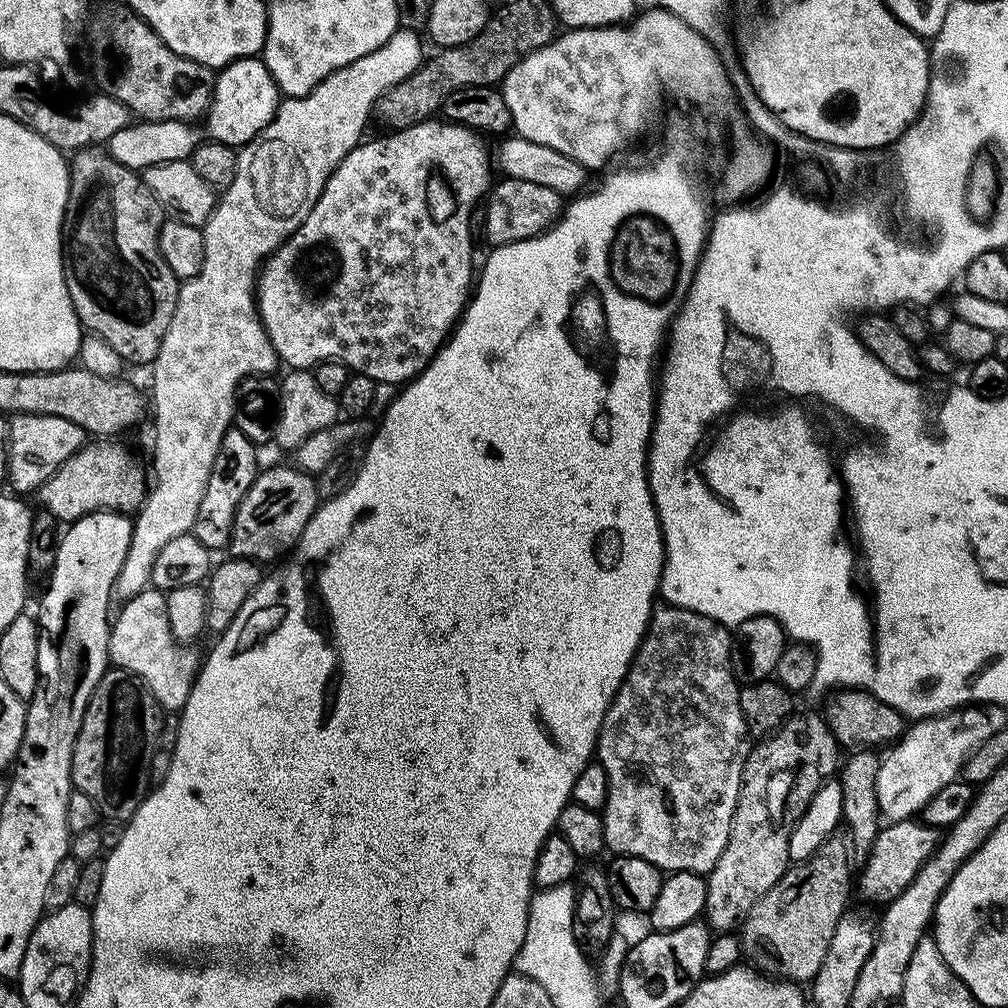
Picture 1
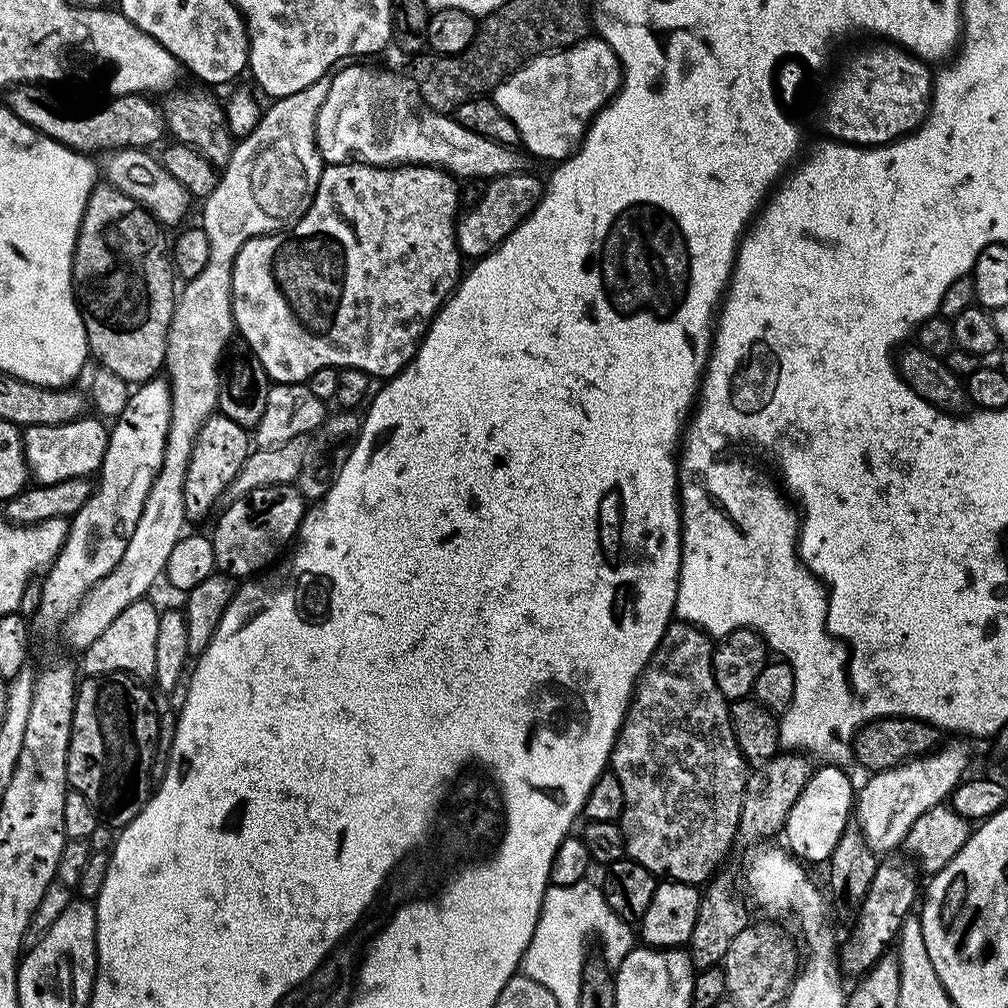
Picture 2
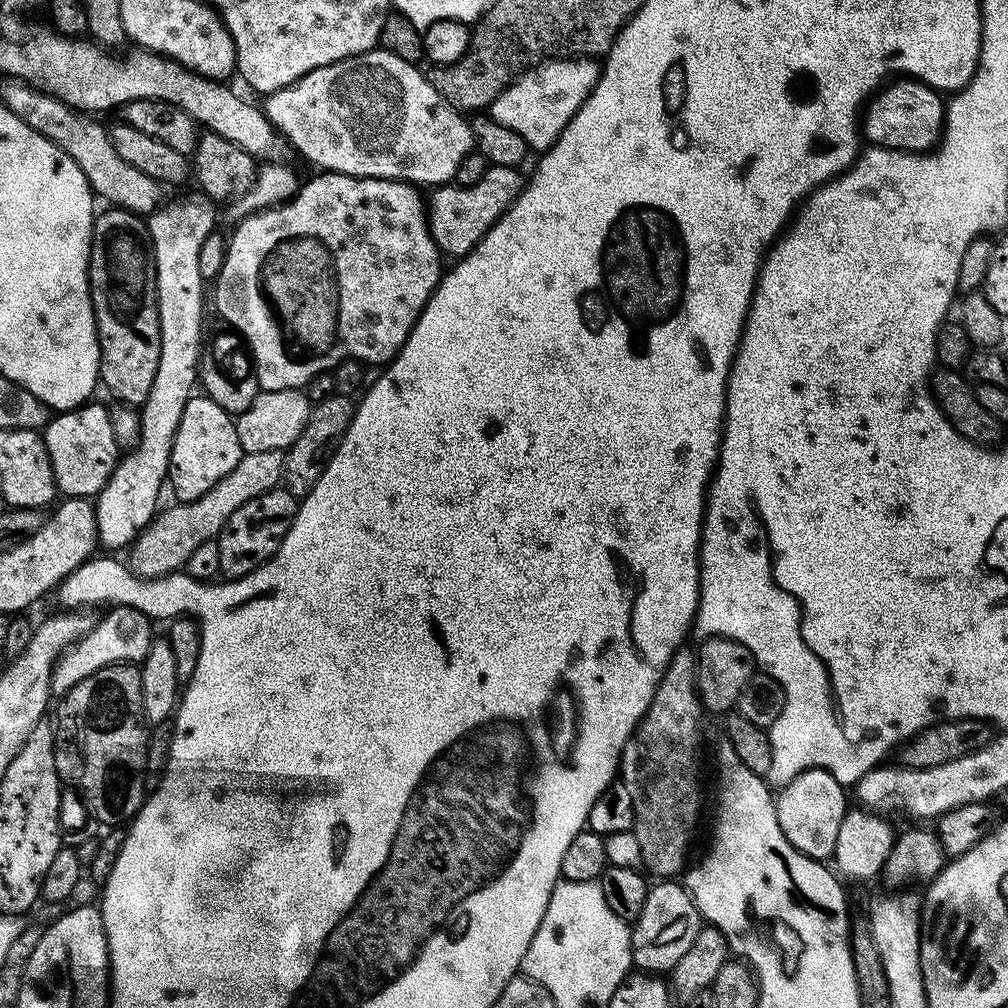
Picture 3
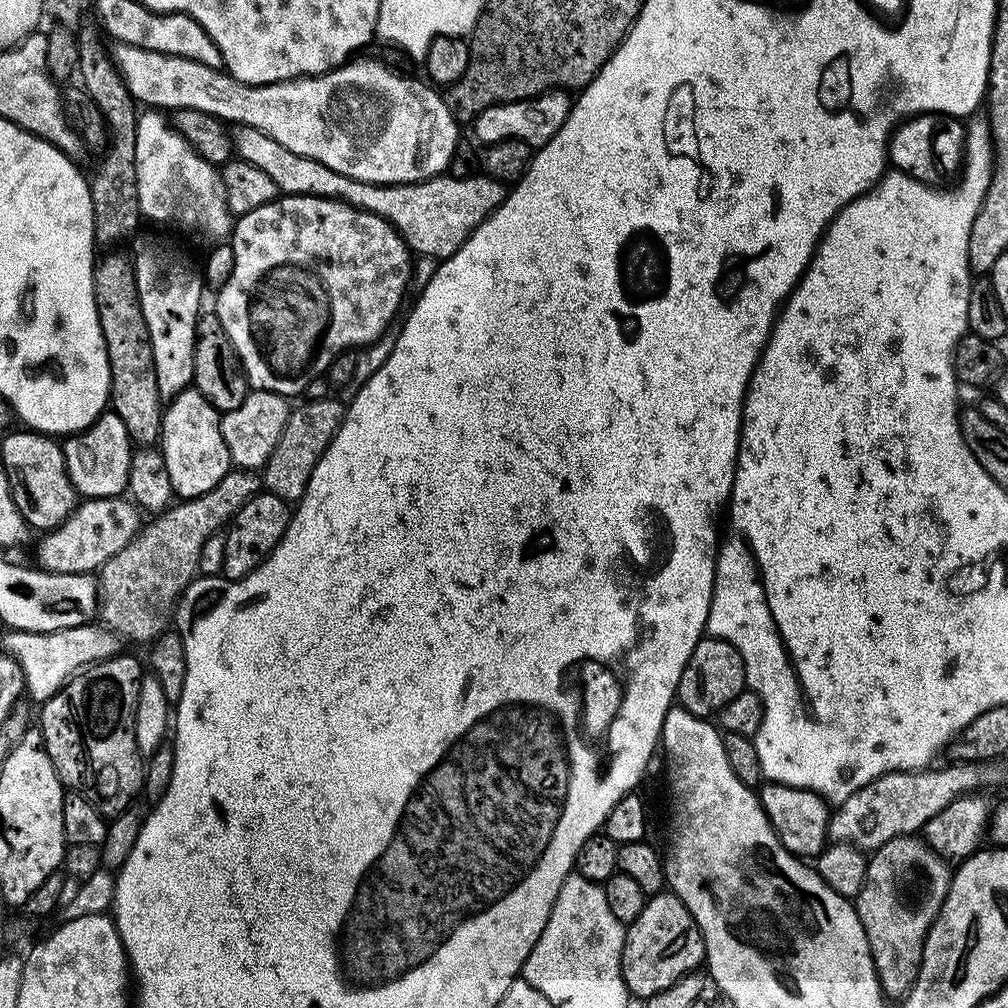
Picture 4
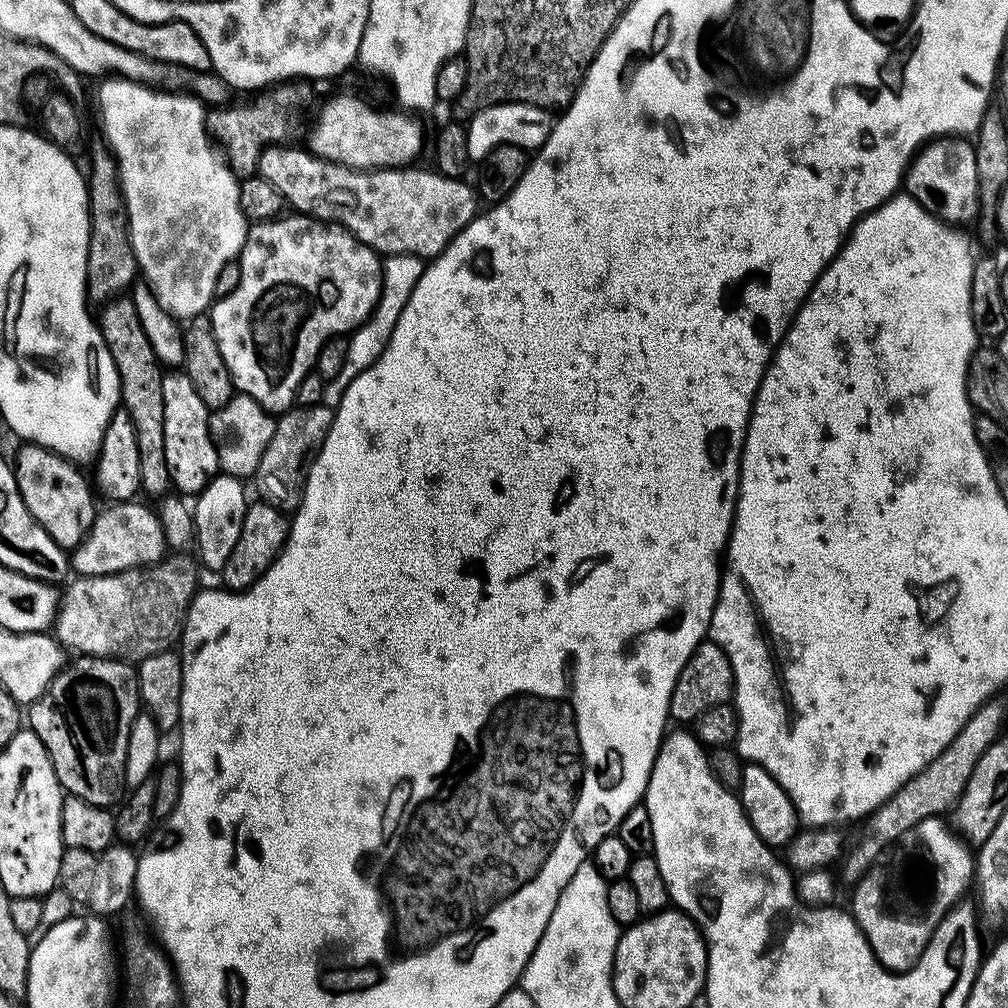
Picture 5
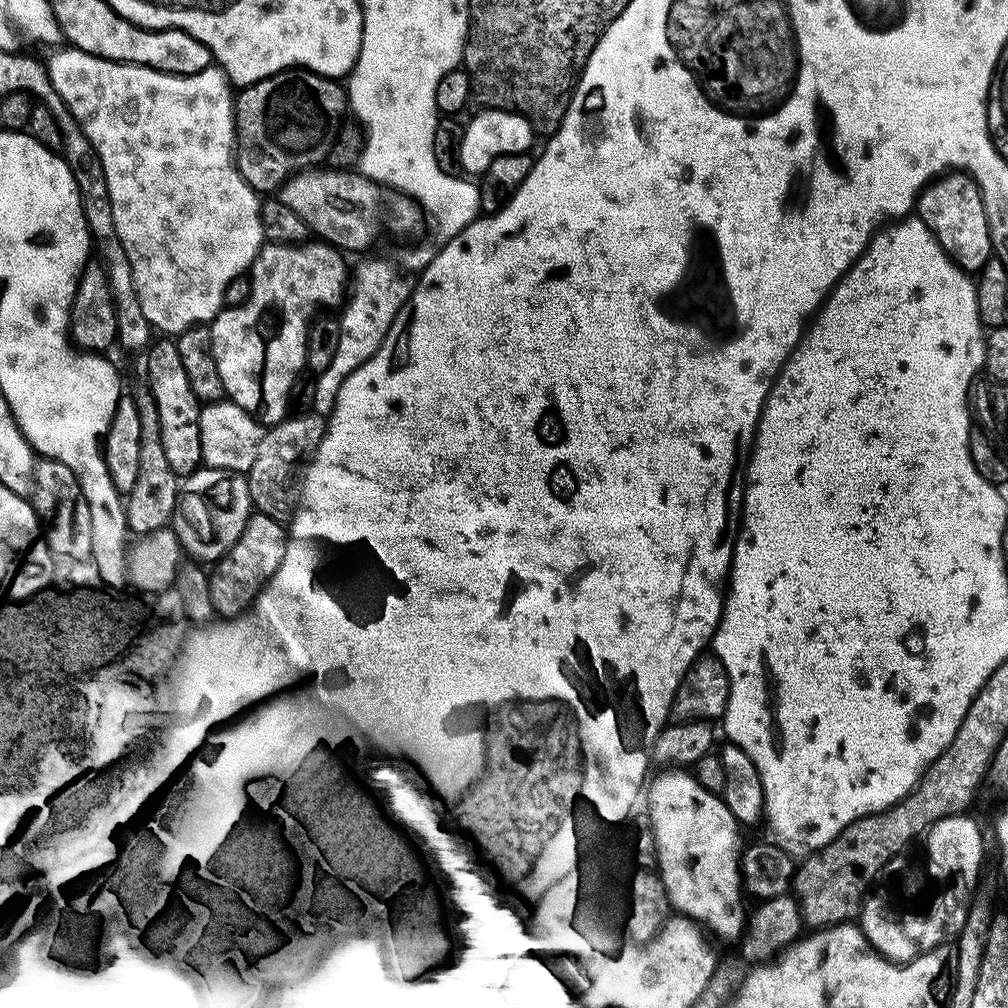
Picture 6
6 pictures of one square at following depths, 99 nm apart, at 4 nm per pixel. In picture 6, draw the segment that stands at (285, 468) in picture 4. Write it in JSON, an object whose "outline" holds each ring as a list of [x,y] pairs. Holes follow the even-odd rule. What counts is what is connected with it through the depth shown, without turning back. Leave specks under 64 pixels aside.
{"outline":[[[310,411],[289,415],[265,431],[258,446],[258,454],[254,454],[254,466],[246,473],[255,511],[274,518],[279,524],[289,523],[290,517],[300,506],[300,497],[304,491],[304,475],[308,473],[312,459],[316,457],[325,427],[325,417],[317,416],[315,412]]]}

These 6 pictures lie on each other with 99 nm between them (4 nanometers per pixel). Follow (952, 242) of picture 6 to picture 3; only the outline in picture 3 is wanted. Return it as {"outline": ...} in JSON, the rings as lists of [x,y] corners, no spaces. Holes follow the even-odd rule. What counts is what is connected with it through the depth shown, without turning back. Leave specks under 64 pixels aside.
{"outline":[[[900,78],[891,84],[894,85],[877,91],[874,99],[865,107],[862,113],[863,139],[869,145],[892,148],[895,152],[919,152],[923,154],[933,151],[936,145],[940,143],[940,137],[944,135],[945,97],[936,89],[911,78]]]}

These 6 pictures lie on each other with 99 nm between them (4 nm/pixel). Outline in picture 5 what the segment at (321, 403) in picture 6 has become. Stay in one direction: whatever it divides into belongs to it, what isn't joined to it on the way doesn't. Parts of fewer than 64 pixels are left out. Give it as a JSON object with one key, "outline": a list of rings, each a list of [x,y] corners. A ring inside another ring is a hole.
{"outline":[[[414,254],[385,255],[382,260],[384,266],[384,277],[382,278],[382,294],[378,298],[378,306],[370,314],[370,318],[356,328],[356,331],[347,337],[348,349],[346,350],[346,362],[342,362],[342,370],[334,374],[334,378],[327,381],[324,386],[324,403],[329,408],[335,408],[342,402],[344,391],[386,350],[390,342],[390,334],[394,334],[394,326],[398,326],[398,318],[402,318],[402,310],[406,310],[406,302],[410,302],[410,294],[414,294],[414,286],[418,286],[418,278],[422,278],[426,264],[421,257]]]}

